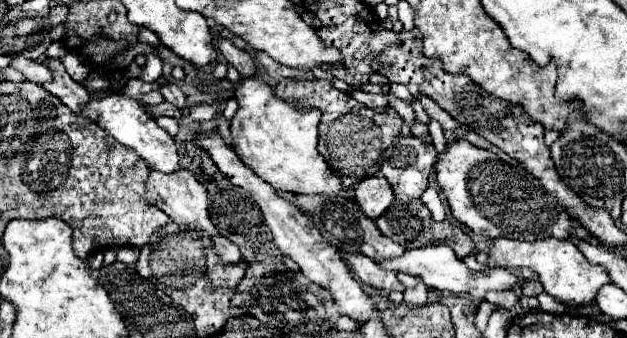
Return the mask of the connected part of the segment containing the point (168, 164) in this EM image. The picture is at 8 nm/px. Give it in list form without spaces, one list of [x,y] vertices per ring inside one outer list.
[[[111,94],[111,96],[105,96],[101,100],[91,98],[89,106],[85,106],[83,114],[89,120],[93,120],[95,124],[99,124],[101,128],[105,128],[119,144],[133,148],[137,152],[137,156],[147,164],[147,168],[159,170],[163,174],[173,174],[173,172],[181,170],[175,140],[163,128],[159,128],[147,112],[143,112],[139,108],[137,100],[131,100],[131,98],[125,98],[125,96],[119,96],[119,94]]]

